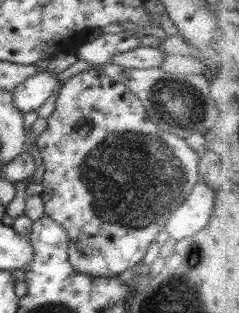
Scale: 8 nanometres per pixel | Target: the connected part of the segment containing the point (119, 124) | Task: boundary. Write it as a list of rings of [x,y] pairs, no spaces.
[[[99,69],[83,70],[75,76],[65,79],[65,82],[61,84],[61,88],[57,91],[57,98],[55,98],[55,108],[47,118],[47,126],[35,136],[35,146],[44,166],[41,183],[43,189],[38,194],[44,204],[44,215],[56,222],[67,235],[68,261],[79,274],[91,275],[92,277],[115,277],[123,270],[141,262],[149,244],[155,241],[157,232],[164,228],[169,215],[185,200],[185,196],[189,194],[193,184],[197,180],[201,180],[195,142],[183,140],[173,133],[159,129],[154,121],[148,118],[138,98],[131,93],[121,82],[108,78]]]

